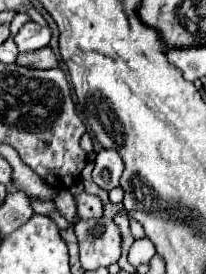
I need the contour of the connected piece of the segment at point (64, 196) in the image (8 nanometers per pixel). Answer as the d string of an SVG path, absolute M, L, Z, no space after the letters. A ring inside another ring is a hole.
M68 190L58 191L54 202L58 211L63 217L65 216L68 222L75 223L78 220L77 205L74 197Z

